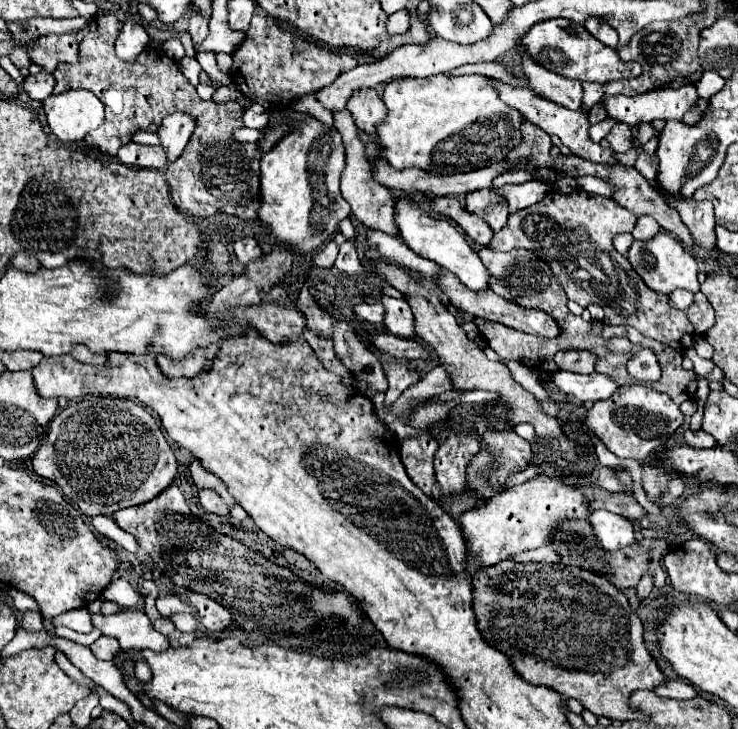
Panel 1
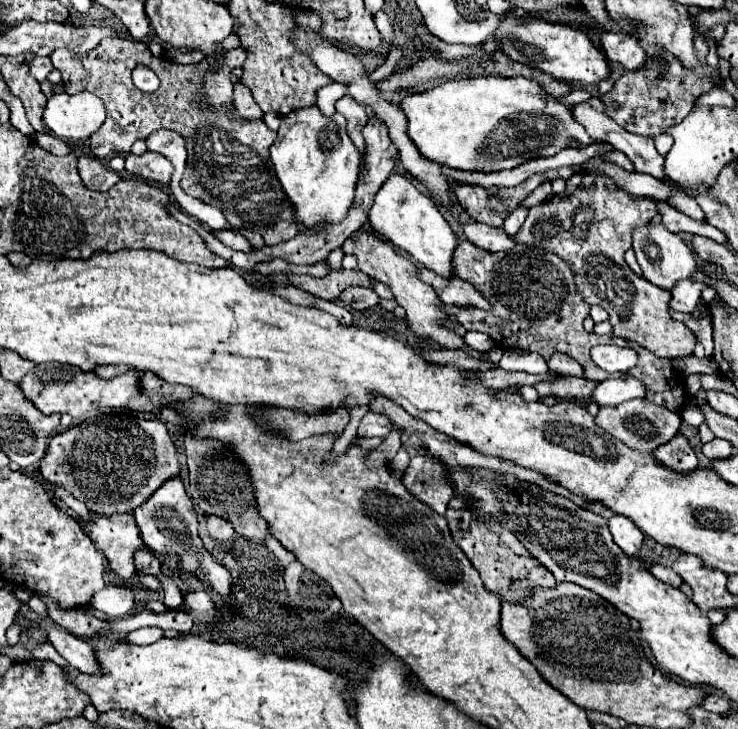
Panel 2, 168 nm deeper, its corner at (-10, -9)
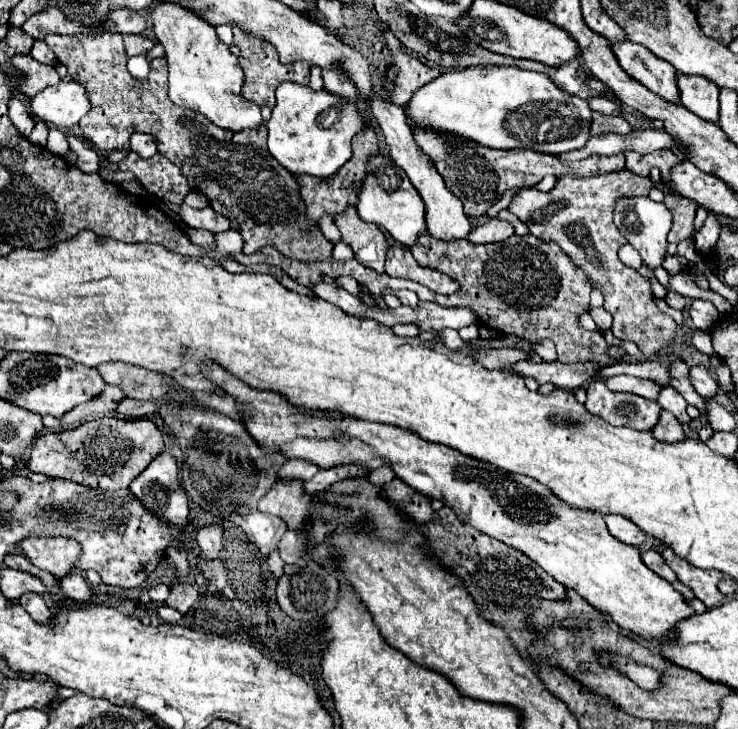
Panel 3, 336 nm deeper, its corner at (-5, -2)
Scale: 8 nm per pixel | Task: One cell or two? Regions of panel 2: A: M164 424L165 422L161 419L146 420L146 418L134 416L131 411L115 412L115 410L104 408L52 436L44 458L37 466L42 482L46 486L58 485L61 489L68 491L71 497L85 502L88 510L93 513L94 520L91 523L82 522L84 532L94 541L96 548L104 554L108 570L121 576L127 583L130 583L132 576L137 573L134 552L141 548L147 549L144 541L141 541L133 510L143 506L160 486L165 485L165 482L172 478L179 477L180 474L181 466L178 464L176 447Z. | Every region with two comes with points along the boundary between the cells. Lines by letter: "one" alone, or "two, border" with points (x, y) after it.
A: two, border (93, 513), (102, 515), (123, 512), (132, 513)

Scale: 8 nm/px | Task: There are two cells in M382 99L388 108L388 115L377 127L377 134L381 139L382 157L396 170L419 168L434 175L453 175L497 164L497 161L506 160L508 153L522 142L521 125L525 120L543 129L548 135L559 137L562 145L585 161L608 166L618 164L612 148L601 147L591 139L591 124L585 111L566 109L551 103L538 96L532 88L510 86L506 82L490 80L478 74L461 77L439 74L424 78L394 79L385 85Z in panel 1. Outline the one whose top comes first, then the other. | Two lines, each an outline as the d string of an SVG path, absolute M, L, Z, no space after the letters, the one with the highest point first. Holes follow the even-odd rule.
M439 74L424 78L394 79L385 85L382 99L386 104L386 108L388 108L388 115L384 122L377 127L377 134L378 138L381 139L380 147L382 149L382 157L396 170L419 168L422 169L423 172L430 172L434 175L466 173L473 169L483 169L489 165L497 164L497 161L506 160L508 153L510 153L512 149L516 149L518 144L522 142L521 125L523 121L525 121L524 116L522 116L522 113L519 113L517 109L513 109L513 107L510 107L510 105L502 101L498 90L493 86L493 80L490 80L489 77L484 77L484 75L474 74L452 77L452 75L449 74Z
M493 80L493 86L498 90L498 94L504 103L513 107L513 109L517 109L524 116L524 120L528 120L540 129L543 129L548 135L559 137L562 145L570 149L572 154L577 155L585 161L601 165L614 166L618 164L618 159L614 157L615 151L612 151L612 148L606 149L601 147L591 139L589 135L591 124L588 114L585 111L566 109L566 107L551 103L551 101L547 101L544 97L538 96L532 88L510 86L500 80Z

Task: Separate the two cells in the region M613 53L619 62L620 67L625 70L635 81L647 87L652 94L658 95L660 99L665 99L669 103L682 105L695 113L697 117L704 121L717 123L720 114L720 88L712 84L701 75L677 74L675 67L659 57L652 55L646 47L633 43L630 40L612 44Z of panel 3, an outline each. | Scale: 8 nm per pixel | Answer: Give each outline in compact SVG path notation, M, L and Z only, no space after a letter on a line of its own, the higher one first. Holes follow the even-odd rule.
M630 40L612 44L612 48L615 58L627 75L647 87L647 90L658 95L660 99L682 105L677 86L678 74L671 63L659 59L646 47Z
M678 74L677 86L683 106L704 121L717 123L720 88L701 75Z

